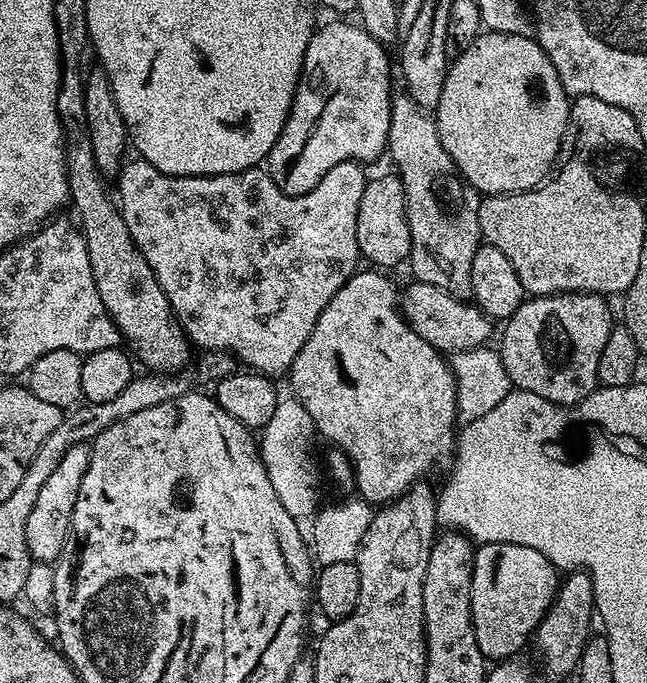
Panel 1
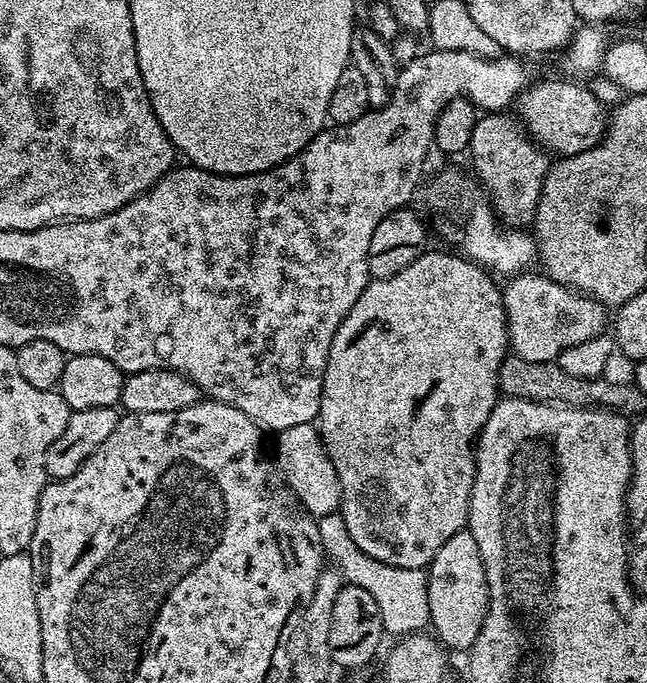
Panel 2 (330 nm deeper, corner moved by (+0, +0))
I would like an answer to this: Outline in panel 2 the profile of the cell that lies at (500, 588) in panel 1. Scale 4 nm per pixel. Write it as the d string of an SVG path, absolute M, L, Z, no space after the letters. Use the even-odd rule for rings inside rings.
M467 530L454 534L454 538L449 538L443 544L442 550L434 554L426 571L430 598L430 628L435 639L453 653L463 653L471 649L482 630L482 622L488 609L488 583L484 559L478 550L478 542L474 542L474 534Z

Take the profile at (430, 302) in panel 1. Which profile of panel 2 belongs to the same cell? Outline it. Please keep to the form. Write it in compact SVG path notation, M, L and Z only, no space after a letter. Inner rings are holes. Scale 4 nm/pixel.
M525 270L509 279L503 285L504 313L508 323L508 342L515 355L526 358L526 362L555 361L570 346L578 342L586 342L590 338L601 335L605 331L604 323L609 323L610 316L606 313L605 305L598 303L593 296L585 296L574 288L567 288L565 284L554 282L550 277L539 271Z

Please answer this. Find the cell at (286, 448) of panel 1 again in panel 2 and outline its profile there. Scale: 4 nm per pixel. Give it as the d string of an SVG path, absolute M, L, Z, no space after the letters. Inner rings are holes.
M315 423L302 426L290 426L290 430L282 430L276 437L274 459L276 467L284 478L288 489L298 498L298 502L314 518L329 516L331 512L340 511L340 483L338 470L334 470L334 462L330 462L330 454L326 454L324 443Z

